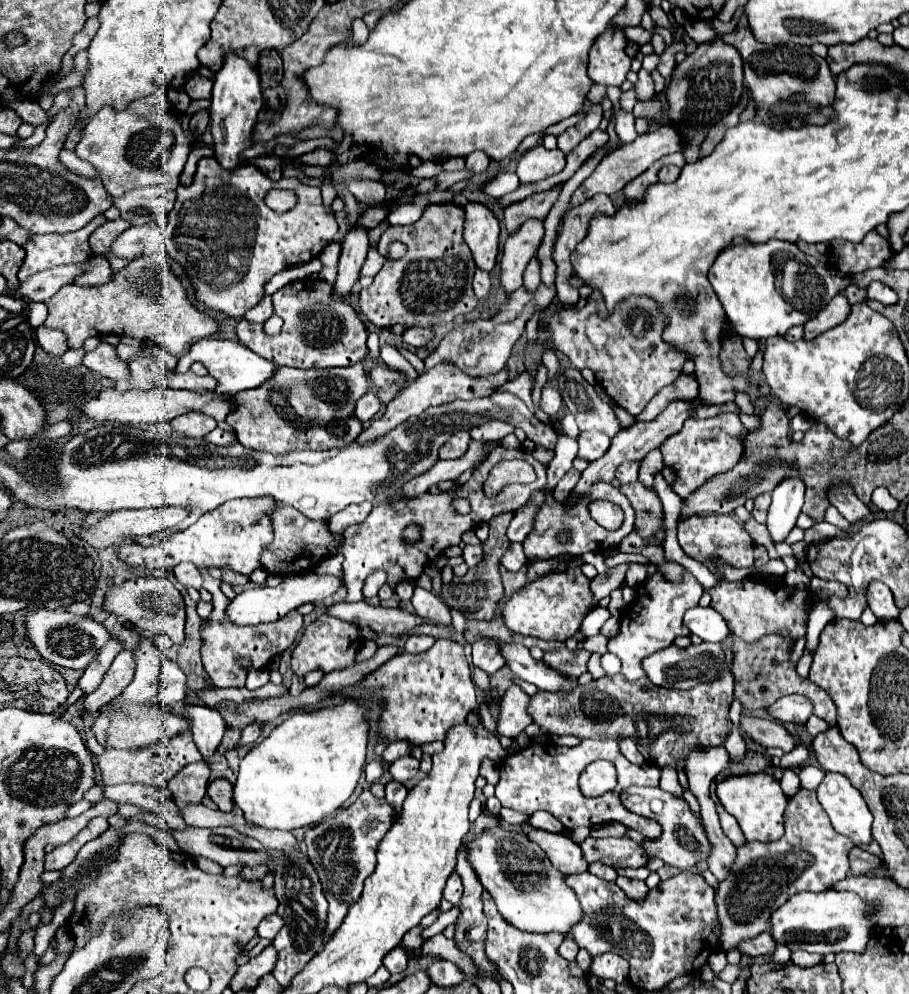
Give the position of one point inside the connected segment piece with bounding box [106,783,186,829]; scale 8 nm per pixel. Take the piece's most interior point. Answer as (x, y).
(145, 796)

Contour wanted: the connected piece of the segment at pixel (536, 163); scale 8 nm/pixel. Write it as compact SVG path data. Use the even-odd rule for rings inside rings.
M538 145L520 157L516 175L518 175L520 183L536 183L540 179L560 173L564 169L564 165L566 165L566 155L560 149L548 151L546 147Z

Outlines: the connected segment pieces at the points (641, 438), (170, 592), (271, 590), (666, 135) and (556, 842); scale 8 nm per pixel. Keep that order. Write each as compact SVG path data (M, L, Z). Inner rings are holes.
M672 401L654 421L648 421L648 423L634 423L632 427L620 431L620 433L612 439L612 445L610 445L608 453L606 453L600 461L590 463L590 467L588 467L586 471L582 471L582 477L580 477L578 485L574 487L574 493L572 493L572 495L582 493L582 491L588 491L594 481L606 481L606 483L612 481L612 477L614 477L618 465L620 465L622 461L626 461L626 459L628 459L628 461L642 461L648 451L660 447L660 445L664 443L664 439L668 439L670 435L674 435L674 433L678 433L678 431L682 429L682 423L690 417L690 411L694 409L694 405L696 405L696 401Z
M138 577L124 581L122 585L114 585L106 593L106 609L118 617L124 617L138 629L168 635L174 645L184 643L184 601L180 591L168 579Z
M316 571L284 577L278 587L264 585L264 587L256 587L256 589L246 589L244 593L236 595L228 605L228 617L232 621L236 621L238 625L256 625L256 623L264 623L264 621L276 621L276 619L284 617L284 613L288 613L304 603L314 603L314 601L334 595L342 587L342 583L344 583L342 575L328 575L328 573L320 575Z
M670 123L658 127L656 131L650 131L650 133L644 133L644 135L640 135L640 137L636 137L636 141L632 141L632 143L628 143L628 145L620 145L616 151L604 155L602 161L598 163L598 167L594 169L594 173L576 189L576 193L572 195L572 207L588 201L588 199L590 199L592 195L596 195L596 193L612 195L612 193L616 193L616 191L622 191L632 179L636 179L640 173L644 173L644 171L648 169L648 165L652 165L654 161L658 161L658 159L664 157L664 155L682 151L682 149L684 149L682 135L680 135L680 133L676 131L676 127L672 127Z
M532 827L528 829L528 837L532 837L532 841L536 841L548 853L552 865L556 865L556 869L560 869L564 875L576 875L588 871L588 861L584 859L580 845L572 843L570 837Z

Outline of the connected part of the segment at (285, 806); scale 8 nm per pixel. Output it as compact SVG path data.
M354 699L332 707L320 707L316 711L292 713L284 723L272 729L272 733L262 743L254 745L242 759L238 781L234 787L234 805L242 809L246 821L266 829L294 831L298 827L320 823L354 793L366 761L368 729L368 711L362 703Z

